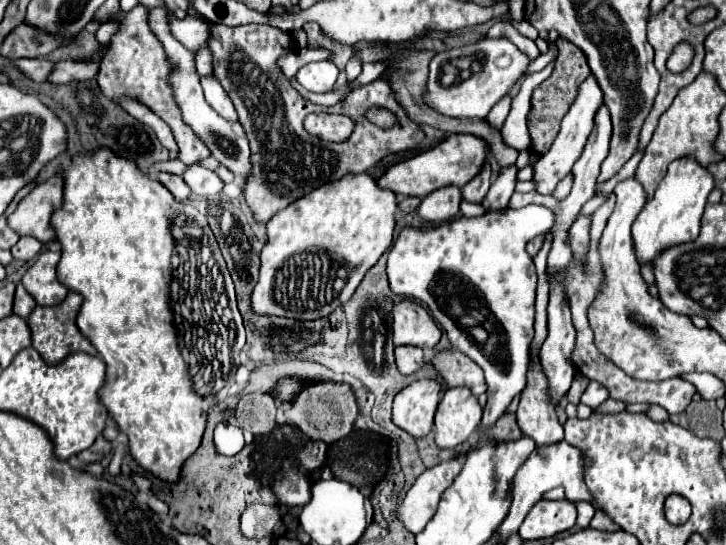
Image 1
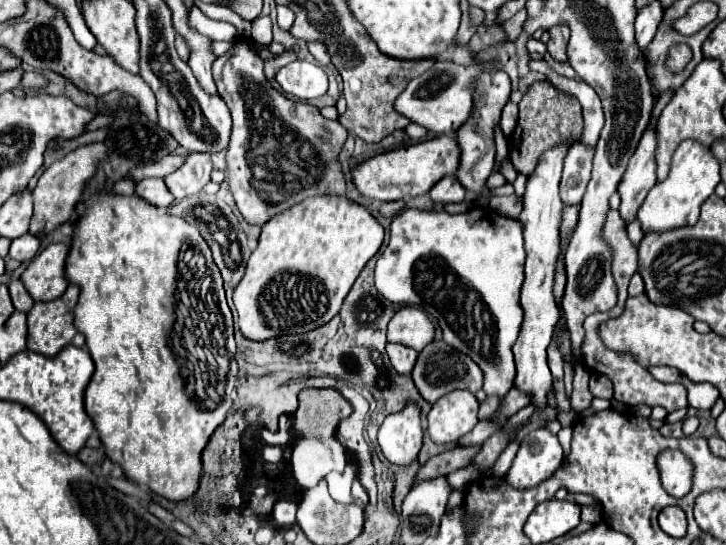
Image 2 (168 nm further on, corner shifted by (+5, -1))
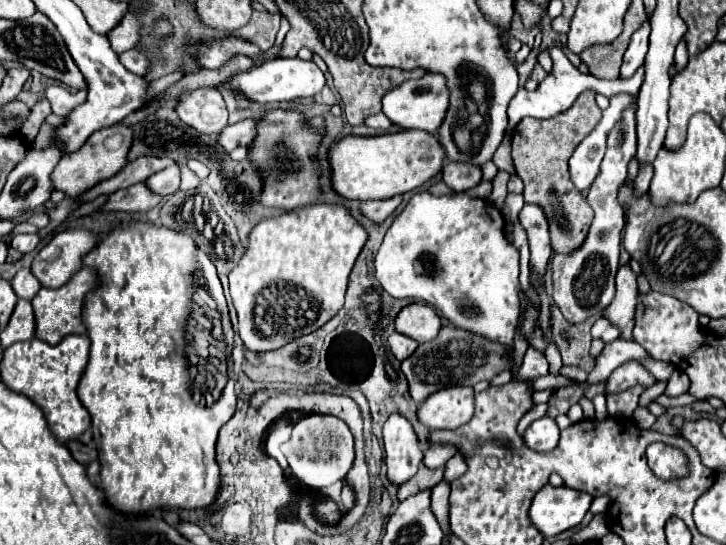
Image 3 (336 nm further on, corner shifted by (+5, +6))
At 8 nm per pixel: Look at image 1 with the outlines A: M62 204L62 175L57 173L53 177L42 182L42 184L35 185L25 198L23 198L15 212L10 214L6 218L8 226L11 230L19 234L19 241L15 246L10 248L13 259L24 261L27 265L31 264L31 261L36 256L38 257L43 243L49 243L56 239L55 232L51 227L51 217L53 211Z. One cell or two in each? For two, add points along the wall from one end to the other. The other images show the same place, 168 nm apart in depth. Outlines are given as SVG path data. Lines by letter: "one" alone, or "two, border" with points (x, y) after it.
A: two, border (19, 237), (21, 235), (31, 235), (42, 243)

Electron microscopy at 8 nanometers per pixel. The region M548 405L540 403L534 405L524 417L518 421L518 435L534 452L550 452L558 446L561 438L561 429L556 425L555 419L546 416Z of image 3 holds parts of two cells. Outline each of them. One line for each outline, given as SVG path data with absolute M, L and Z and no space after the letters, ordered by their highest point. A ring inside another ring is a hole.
M540 403L538 405L534 405L531 410L528 411L524 417L518 421L517 425L517 431L518 435L523 437L524 431L528 429L528 426L532 424L537 419L542 418L544 415L546 415L548 405L544 403Z
M546 415L532 422L523 434L523 440L528 449L540 453L554 450L560 438L561 429L556 425L555 419Z

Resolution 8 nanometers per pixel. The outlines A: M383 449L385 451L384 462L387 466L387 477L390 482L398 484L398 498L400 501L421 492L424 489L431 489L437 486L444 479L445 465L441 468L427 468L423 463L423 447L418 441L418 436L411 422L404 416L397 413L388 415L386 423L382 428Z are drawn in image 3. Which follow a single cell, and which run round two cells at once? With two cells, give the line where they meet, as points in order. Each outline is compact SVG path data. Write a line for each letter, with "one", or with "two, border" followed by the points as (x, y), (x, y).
A: two, border (423, 463), (408, 480), (399, 485)

